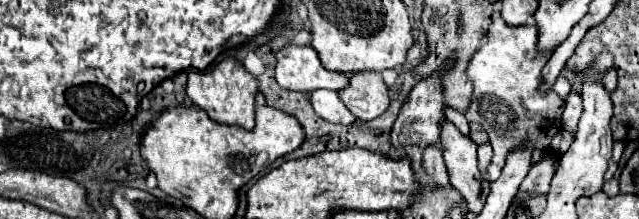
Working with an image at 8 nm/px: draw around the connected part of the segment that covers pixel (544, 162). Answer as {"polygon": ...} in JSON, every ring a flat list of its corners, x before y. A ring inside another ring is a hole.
{"polygon":[[547,157,547,159,541,159,539,163,535,163,531,167,529,175,525,177,523,185,519,187,519,191,541,191,541,193,547,193,549,185,551,185,551,179,555,175,555,163,557,163,555,157]]}

